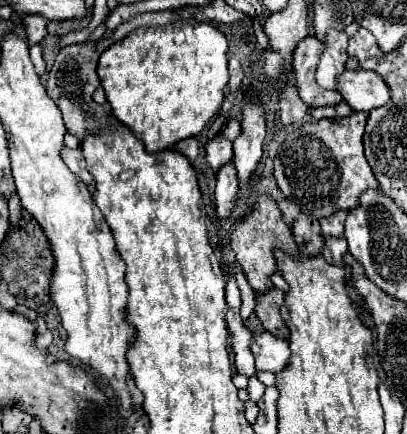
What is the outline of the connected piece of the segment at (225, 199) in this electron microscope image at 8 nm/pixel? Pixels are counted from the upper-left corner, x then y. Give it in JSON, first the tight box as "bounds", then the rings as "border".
{"bounds":[216,160,238,222],"border":[[[230,160],[220,168],[218,184],[216,184],[216,212],[222,222],[232,212],[236,190],[238,190],[238,176],[236,176],[236,166]]]}

